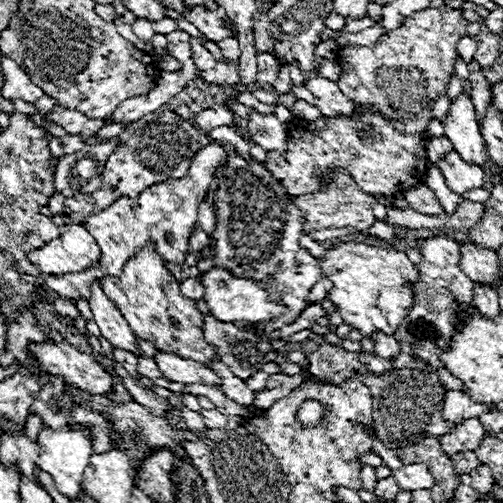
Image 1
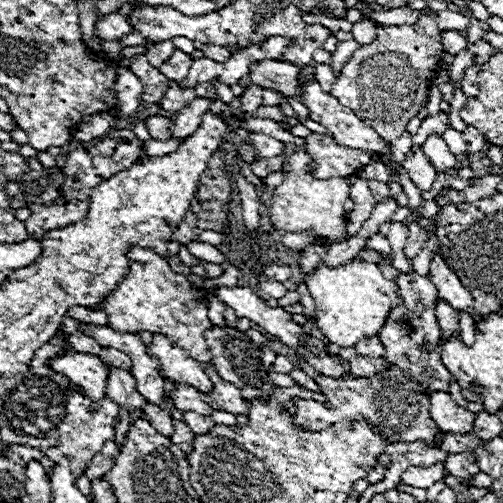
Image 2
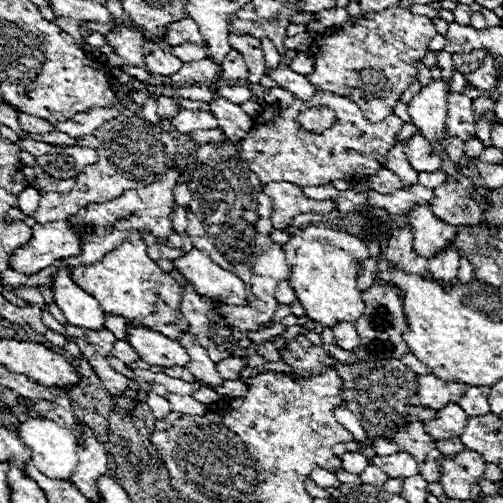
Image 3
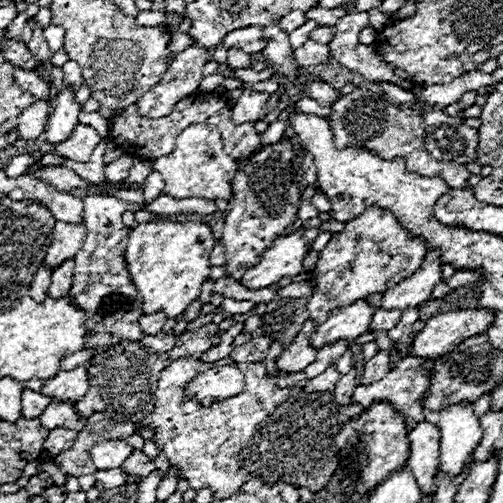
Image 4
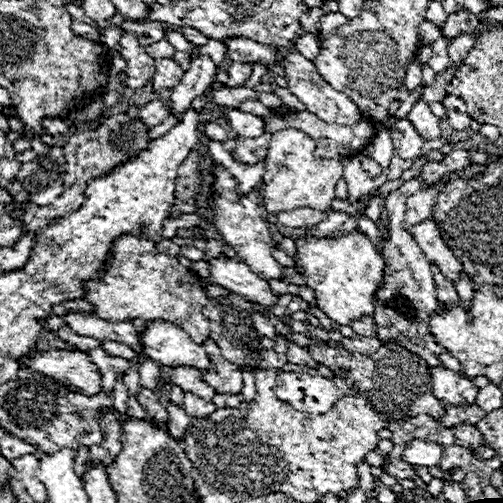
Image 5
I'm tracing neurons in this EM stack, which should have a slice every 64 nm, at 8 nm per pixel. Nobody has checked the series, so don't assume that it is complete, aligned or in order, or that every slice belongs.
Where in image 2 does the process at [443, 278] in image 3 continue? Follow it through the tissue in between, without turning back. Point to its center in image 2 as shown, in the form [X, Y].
[448, 319]

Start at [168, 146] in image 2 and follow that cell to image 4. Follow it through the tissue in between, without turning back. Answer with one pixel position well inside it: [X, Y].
[307, 106]

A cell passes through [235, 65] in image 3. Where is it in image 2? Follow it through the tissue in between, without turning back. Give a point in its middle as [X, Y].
[286, 79]

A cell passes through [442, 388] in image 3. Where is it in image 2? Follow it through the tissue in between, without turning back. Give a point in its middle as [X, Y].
[452, 419]

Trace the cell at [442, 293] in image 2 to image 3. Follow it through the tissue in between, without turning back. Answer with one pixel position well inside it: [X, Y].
[431, 236]

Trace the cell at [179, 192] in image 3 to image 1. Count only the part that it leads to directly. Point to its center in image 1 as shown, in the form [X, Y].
[207, 220]

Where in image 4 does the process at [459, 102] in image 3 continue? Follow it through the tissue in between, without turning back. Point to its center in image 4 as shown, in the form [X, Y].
[33, 121]

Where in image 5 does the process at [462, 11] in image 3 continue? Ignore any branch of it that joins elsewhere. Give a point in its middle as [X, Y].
[460, 23]

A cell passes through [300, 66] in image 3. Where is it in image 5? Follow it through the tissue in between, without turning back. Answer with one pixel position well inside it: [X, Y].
[308, 46]

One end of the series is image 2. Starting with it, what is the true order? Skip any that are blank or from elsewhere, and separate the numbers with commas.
2, 5, 4, 1, 3

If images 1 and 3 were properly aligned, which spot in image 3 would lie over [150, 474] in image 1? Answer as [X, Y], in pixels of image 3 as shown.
[123, 471]

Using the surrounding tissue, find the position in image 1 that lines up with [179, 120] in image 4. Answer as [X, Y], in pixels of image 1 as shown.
[351, 156]

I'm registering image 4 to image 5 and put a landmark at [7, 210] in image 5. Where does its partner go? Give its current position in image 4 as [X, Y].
[488, 169]

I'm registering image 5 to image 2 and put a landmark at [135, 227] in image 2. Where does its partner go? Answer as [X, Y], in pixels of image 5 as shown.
[127, 218]

